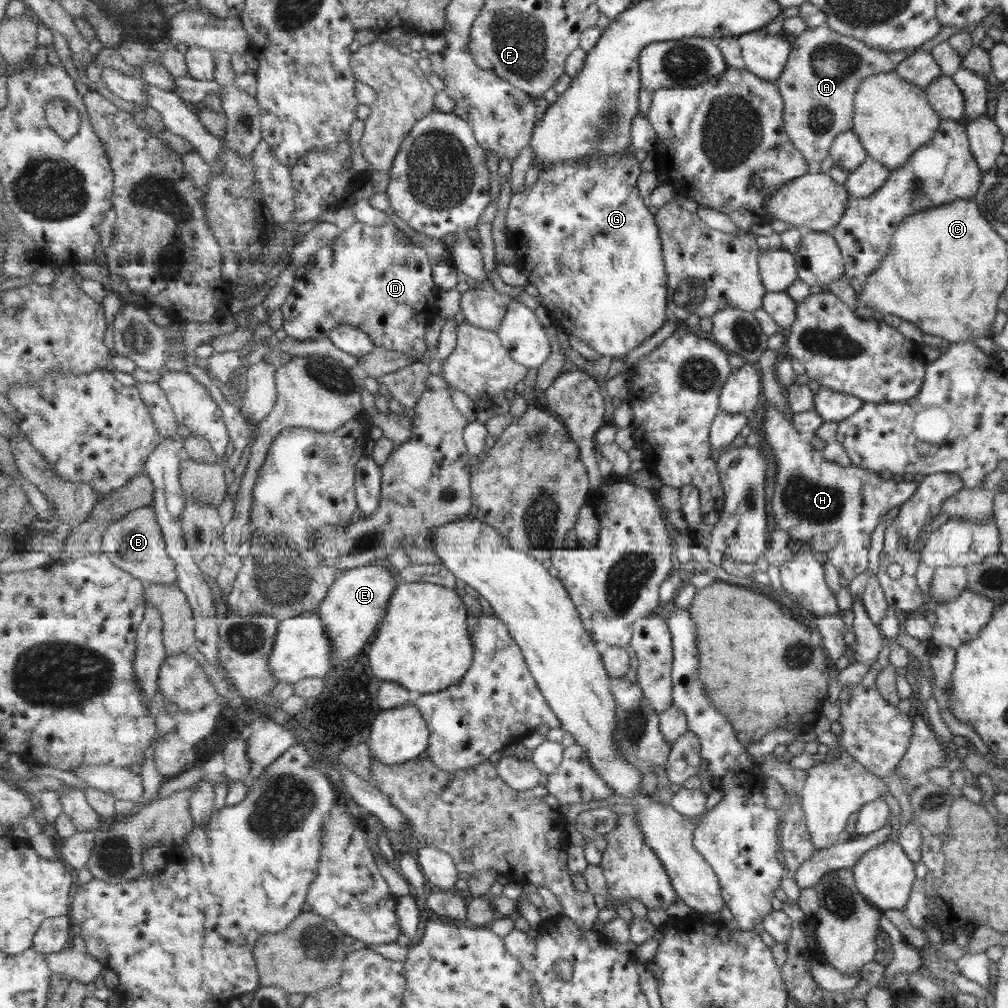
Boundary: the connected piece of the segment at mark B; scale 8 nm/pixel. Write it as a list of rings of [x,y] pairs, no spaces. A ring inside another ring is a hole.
[[[152,506],[128,512],[105,529],[102,551],[119,568],[132,573],[133,576],[150,583],[164,584],[178,593],[178,574],[175,561],[167,552],[166,542],[155,509]]]

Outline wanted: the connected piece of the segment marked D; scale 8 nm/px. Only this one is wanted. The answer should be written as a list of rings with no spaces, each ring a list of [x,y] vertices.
[[[357,221],[343,231],[332,246],[326,246],[316,252],[315,258],[314,266],[307,266],[303,274],[297,275],[293,291],[280,309],[282,328],[287,335],[296,340],[312,340],[328,336],[332,327],[349,323],[369,333],[377,347],[398,350],[416,360],[423,360],[427,352],[425,330],[435,318],[435,310],[431,308],[425,294],[435,294],[435,290],[439,290],[439,287],[435,286],[429,256],[423,247],[415,244],[395,222],[372,226]]]

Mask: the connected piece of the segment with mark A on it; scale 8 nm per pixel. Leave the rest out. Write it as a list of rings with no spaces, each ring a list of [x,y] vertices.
[[[826,24],[807,29],[794,38],[785,66],[781,69],[774,83],[778,95],[782,98],[782,129],[793,148],[796,148],[803,155],[807,165],[812,162],[821,163],[828,156],[828,150],[835,136],[840,132],[850,130],[852,127],[854,111],[852,100],[858,84],[866,76],[893,70],[896,64],[909,54],[909,51],[885,52],[869,47],[860,40],[833,32]]]

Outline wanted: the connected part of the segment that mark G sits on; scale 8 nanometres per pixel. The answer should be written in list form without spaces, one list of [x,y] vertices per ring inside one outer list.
[[[629,150],[617,155],[598,152],[597,155],[589,155],[579,161],[565,161],[561,164],[553,162],[553,165],[549,165],[547,169],[540,170],[532,186],[523,186],[519,193],[512,195],[507,213],[507,237],[520,260],[520,271],[524,272],[530,278],[529,283],[538,289],[542,305],[546,308],[552,322],[567,334],[572,333],[600,355],[610,356],[612,360],[618,360],[625,354],[629,354],[631,350],[635,350],[643,340],[647,340],[657,330],[661,330],[665,322],[671,318],[668,314],[670,291],[664,261],[664,242],[661,241],[661,228],[657,225],[656,214],[647,208],[644,198],[641,197],[640,177],[642,175],[639,160]]]

